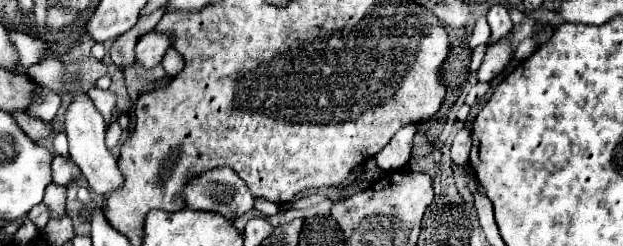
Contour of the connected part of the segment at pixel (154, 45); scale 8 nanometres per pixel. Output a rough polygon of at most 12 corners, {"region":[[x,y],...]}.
{"region":[[148,32],[136,44],[134,64],[154,68],[160,64],[168,36]]}

